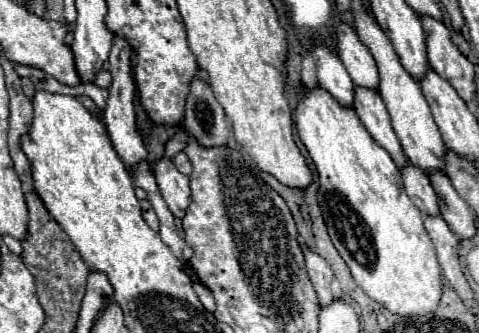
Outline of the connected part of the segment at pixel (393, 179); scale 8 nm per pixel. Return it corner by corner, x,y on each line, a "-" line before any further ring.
304,89
296,129
320,177
318,205
334,247
362,291
400,317
432,313
442,297
442,269
424,229
422,213
404,193
402,173
366,131
354,109
342,107
324,89

